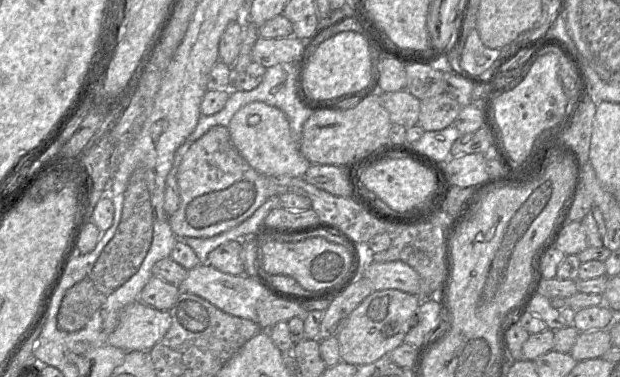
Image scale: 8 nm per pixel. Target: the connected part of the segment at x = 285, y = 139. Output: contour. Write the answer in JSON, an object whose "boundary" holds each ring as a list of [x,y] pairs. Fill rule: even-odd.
{"boundary":[[[261,101],[250,102],[233,115],[228,130],[239,154],[259,173],[303,177],[311,165],[301,154],[299,142],[292,139],[287,116],[277,107]]]}

